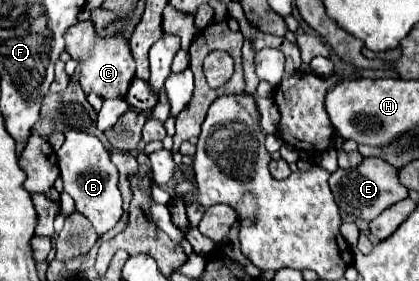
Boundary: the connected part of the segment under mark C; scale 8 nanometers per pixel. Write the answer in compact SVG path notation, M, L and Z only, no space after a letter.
M81 21L67 29L65 43L67 43L67 53L75 61L81 63L81 79L79 81L81 81L83 91L93 91L103 99L127 95L127 89L135 77L135 61L131 55L129 41L125 37L121 37L121 35L101 37L95 31L93 21Z

